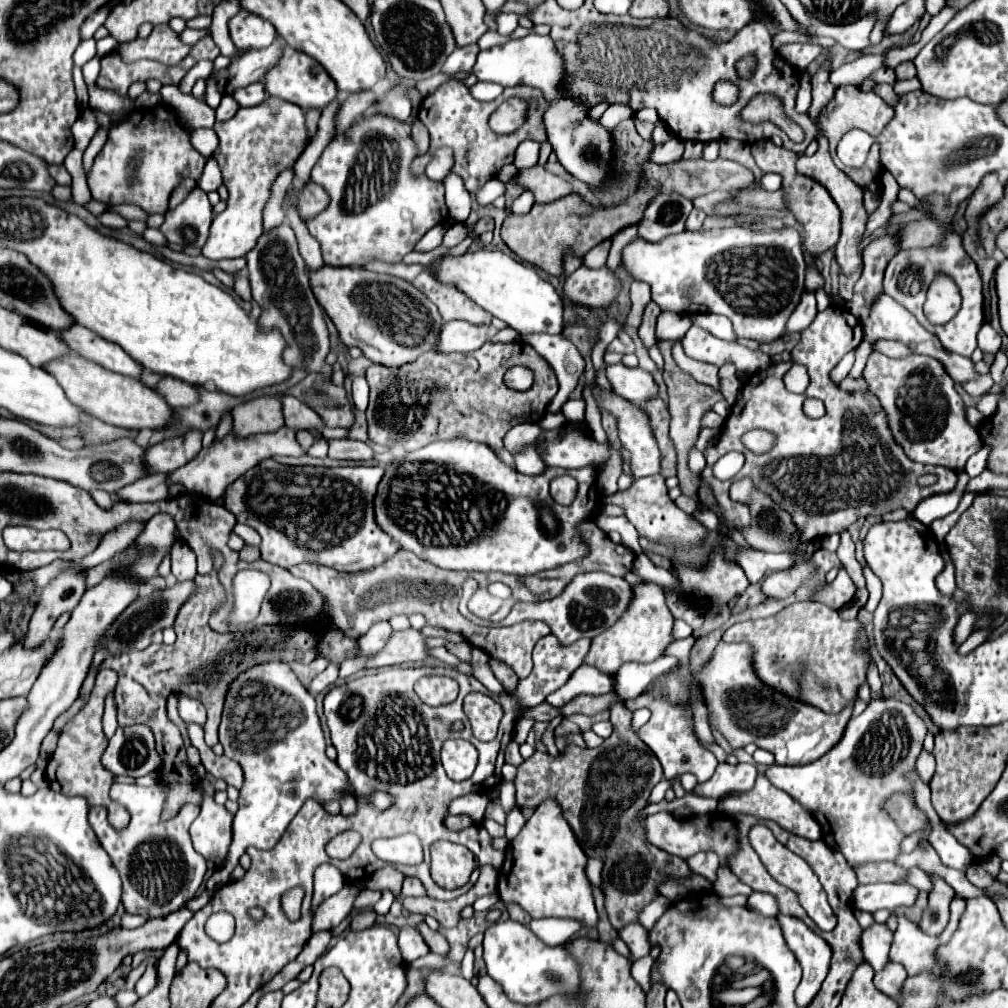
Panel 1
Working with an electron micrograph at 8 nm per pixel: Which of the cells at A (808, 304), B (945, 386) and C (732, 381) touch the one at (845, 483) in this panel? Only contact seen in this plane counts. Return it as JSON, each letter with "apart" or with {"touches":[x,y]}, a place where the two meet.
{"A":{"touches":[810,323]},"B":{"touches":[889,428]},"C":{"touches":[740,391]}}

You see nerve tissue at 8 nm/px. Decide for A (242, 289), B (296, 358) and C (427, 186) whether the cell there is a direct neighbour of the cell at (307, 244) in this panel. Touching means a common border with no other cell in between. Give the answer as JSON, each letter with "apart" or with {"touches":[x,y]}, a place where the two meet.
{"A":"apart","B":{"touches":[296,244]},"C":{"touches":[316,240]}}

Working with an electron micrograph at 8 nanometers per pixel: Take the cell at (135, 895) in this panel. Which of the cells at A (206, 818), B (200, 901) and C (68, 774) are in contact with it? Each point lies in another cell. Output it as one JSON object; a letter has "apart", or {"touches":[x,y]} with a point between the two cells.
{"A":{"touches":[192,841]},"B":{"touches":[189,900]},"C":{"touches":[108,813]}}

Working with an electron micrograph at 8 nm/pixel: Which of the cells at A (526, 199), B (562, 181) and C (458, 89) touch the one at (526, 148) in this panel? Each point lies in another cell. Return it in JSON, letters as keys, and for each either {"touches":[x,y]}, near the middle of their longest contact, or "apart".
{"A":"apart","B":{"touches":[529,167]},"C":{"touches":[521,142]}}

